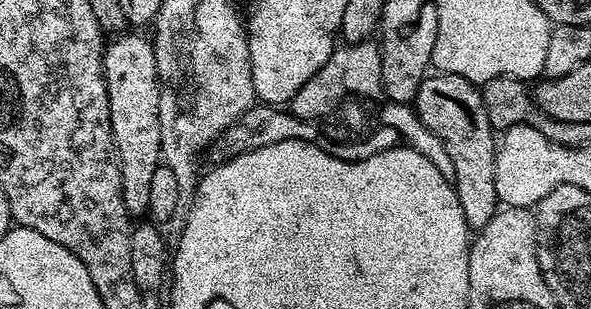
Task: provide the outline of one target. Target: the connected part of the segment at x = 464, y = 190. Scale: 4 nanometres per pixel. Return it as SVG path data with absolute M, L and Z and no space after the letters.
M432 73L418 89L414 106L422 125L426 125L446 145L450 161L454 165L454 186L458 193L458 205L462 205L462 217L473 232L478 232L494 217L498 210L496 197L496 149L497 132L490 125L484 96L477 84L457 75Z

